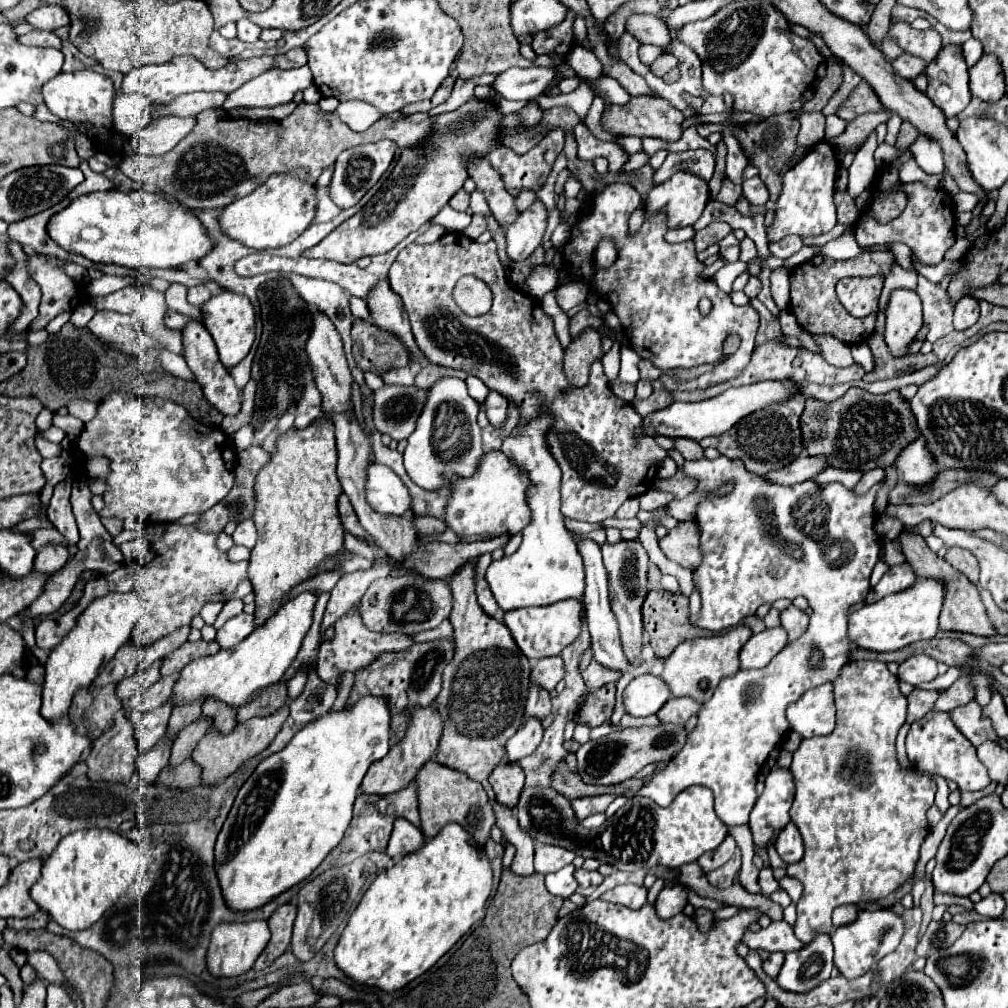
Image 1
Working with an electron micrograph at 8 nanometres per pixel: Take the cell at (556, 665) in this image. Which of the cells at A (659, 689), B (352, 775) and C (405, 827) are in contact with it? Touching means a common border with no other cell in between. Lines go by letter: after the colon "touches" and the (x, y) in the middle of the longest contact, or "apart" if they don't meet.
A: apart
B: apart
C: apart

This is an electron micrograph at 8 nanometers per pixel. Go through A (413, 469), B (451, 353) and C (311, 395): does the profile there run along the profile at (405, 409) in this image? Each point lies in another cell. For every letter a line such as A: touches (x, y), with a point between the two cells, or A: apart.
A: touches (418, 415)
B: apart
C: apart

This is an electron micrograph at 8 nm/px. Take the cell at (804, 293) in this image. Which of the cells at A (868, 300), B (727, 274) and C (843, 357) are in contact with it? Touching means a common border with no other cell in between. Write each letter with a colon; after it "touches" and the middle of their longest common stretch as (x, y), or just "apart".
A: touches (847, 309)
B: apart
C: touches (834, 337)

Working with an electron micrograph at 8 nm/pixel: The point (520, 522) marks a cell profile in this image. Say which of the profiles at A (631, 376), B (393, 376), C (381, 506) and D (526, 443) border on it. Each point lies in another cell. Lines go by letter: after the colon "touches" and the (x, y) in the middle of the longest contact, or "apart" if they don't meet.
A: apart
B: apart
C: apart
D: touches (528, 485)

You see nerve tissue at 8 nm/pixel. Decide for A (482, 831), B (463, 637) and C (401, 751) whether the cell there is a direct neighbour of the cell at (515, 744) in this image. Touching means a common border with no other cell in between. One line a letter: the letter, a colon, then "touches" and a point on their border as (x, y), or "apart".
A: apart
B: touches (509, 739)
C: apart

